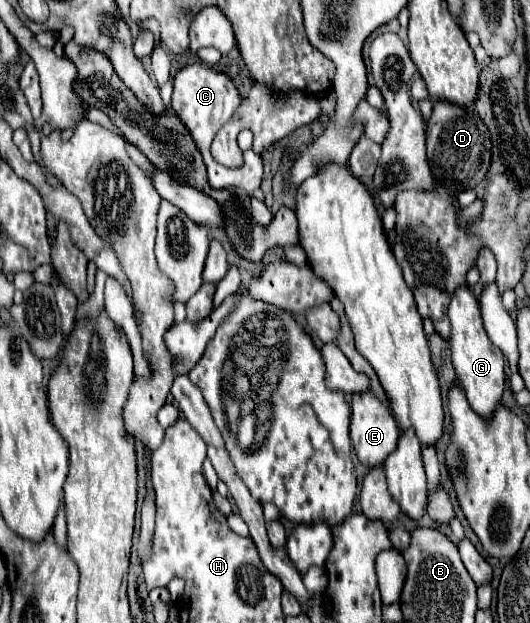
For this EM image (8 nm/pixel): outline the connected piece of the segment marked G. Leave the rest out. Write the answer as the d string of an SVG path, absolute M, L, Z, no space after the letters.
M459 287L455 291L447 313L451 319L451 339L449 339L451 361L457 371L459 385L465 391L473 411L483 419L487 419L487 417L491 419L495 407L501 403L501 395L505 389L505 355L489 339L489 335L483 327L479 303L475 301L475 297L471 297L469 287Z

